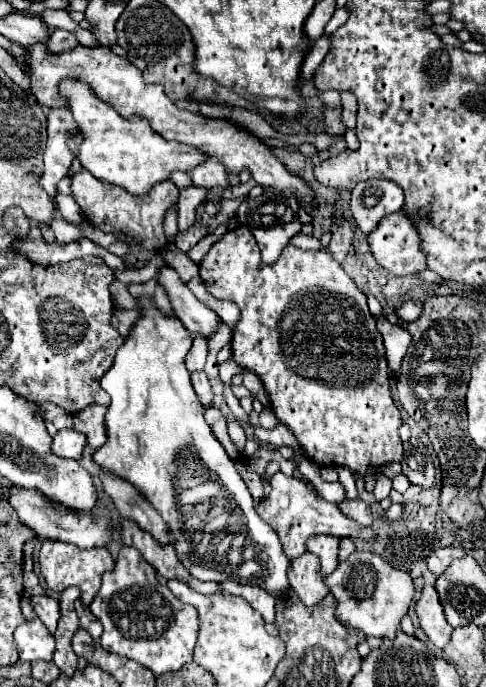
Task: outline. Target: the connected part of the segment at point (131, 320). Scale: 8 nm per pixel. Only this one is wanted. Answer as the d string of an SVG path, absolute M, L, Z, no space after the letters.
M116 309L114 311L114 317L112 317L112 325L116 325L116 329L128 337L130 335L130 329L134 327L134 323L140 319L140 311L128 311L128 309Z

